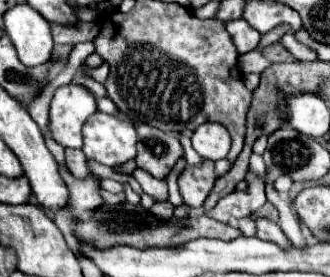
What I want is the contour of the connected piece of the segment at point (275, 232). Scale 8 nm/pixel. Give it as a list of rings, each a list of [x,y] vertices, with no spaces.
[[[256,219],[256,227],[258,227],[258,233],[256,233],[258,239],[272,241],[272,243],[280,245],[282,249],[290,249],[292,247],[292,243],[288,241],[288,237],[284,235],[284,231],[276,223],[266,221],[266,219]]]

